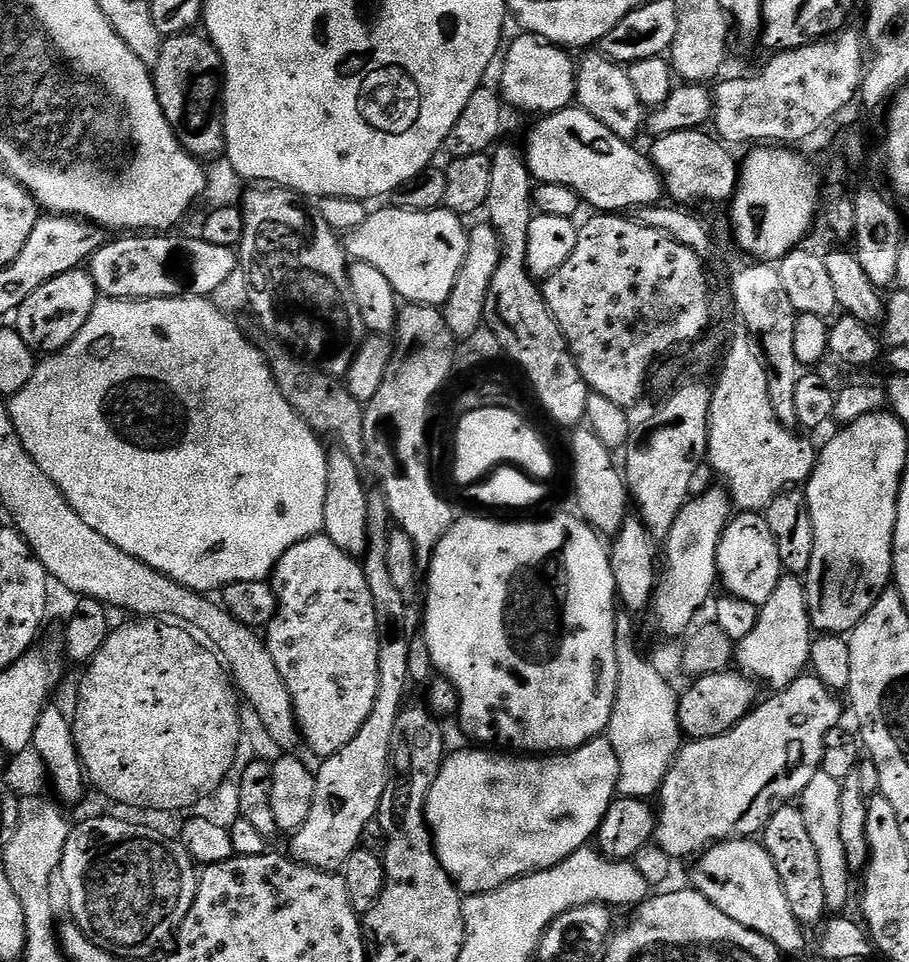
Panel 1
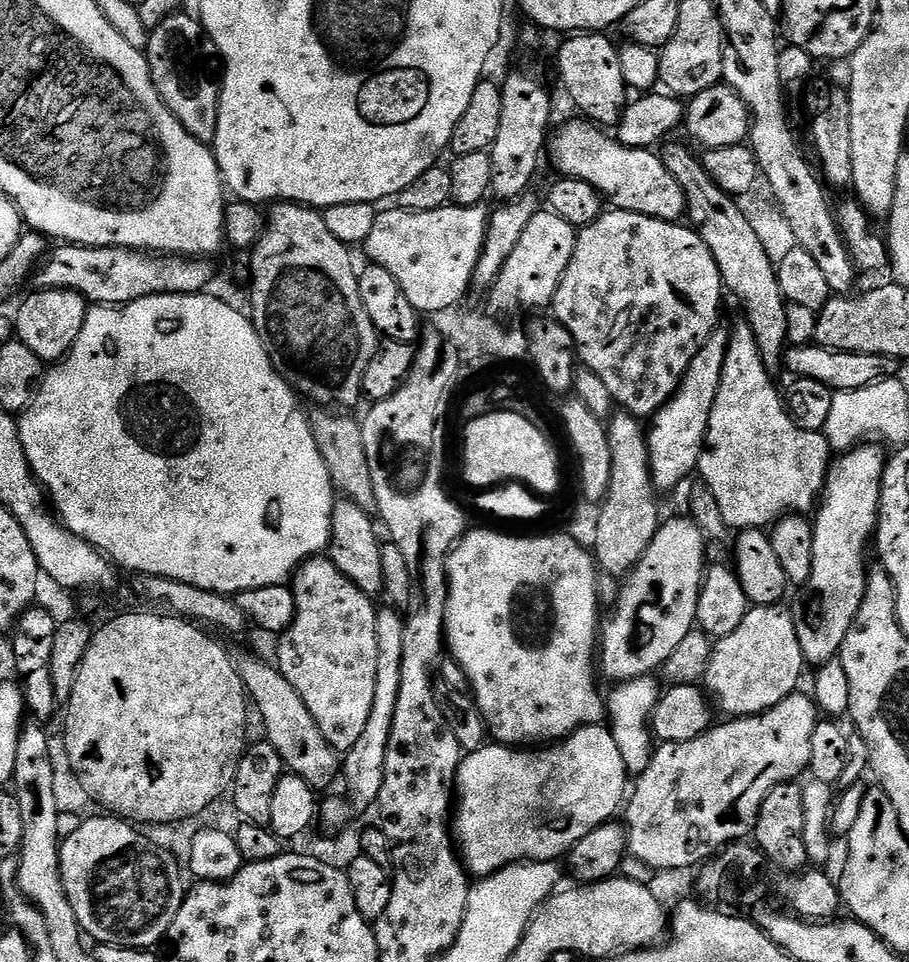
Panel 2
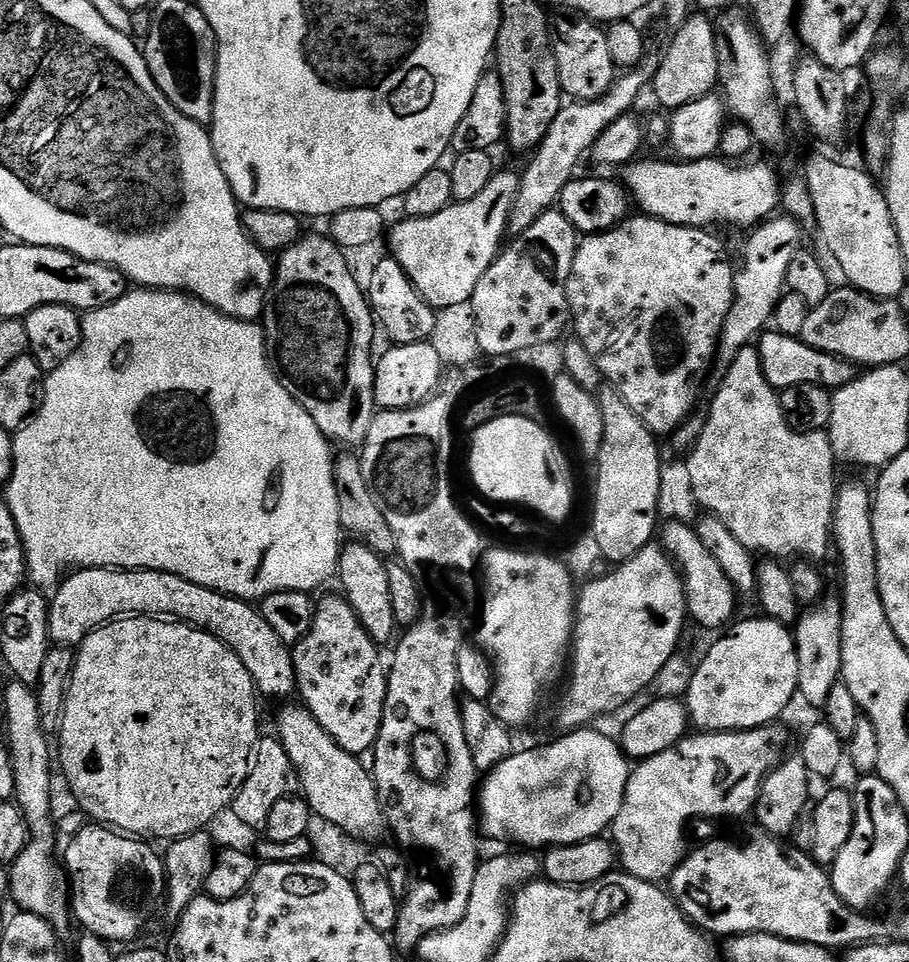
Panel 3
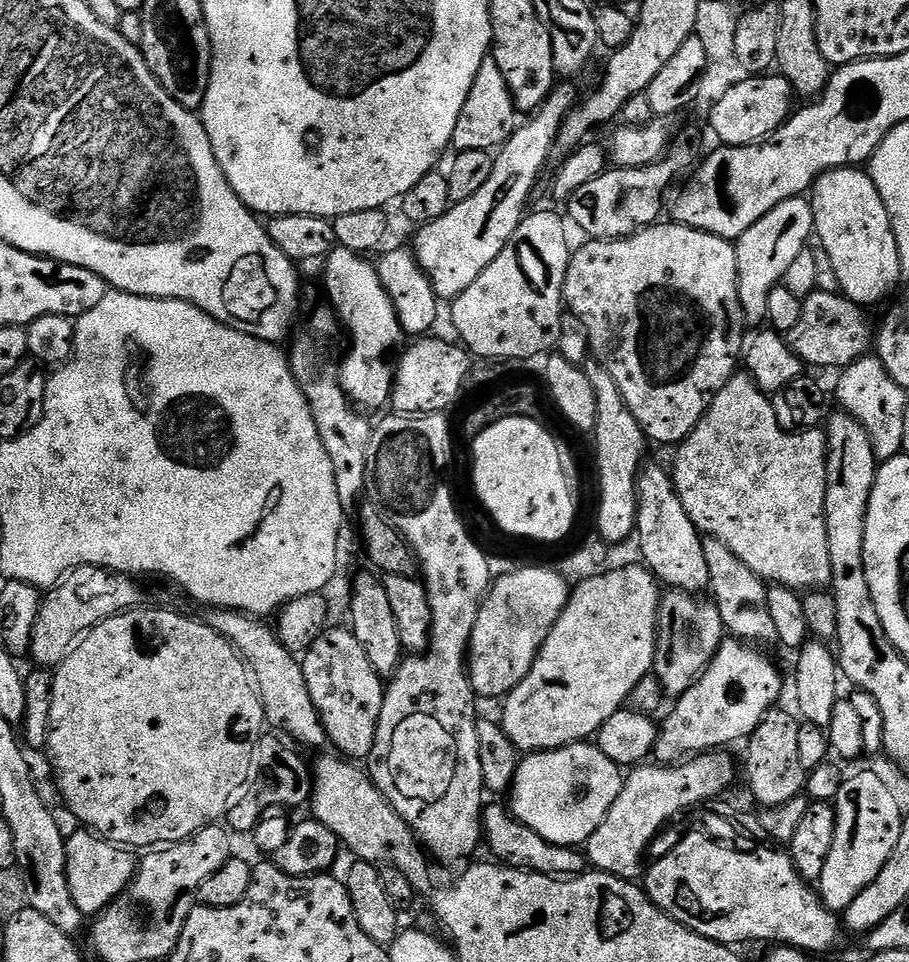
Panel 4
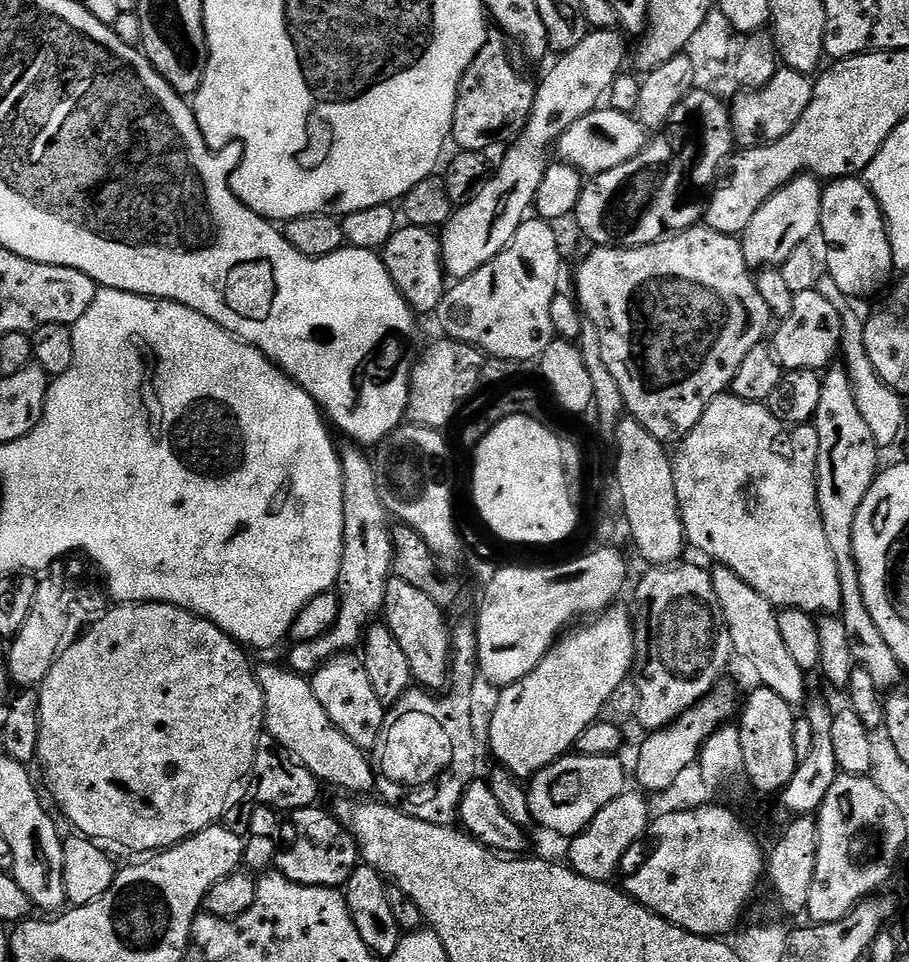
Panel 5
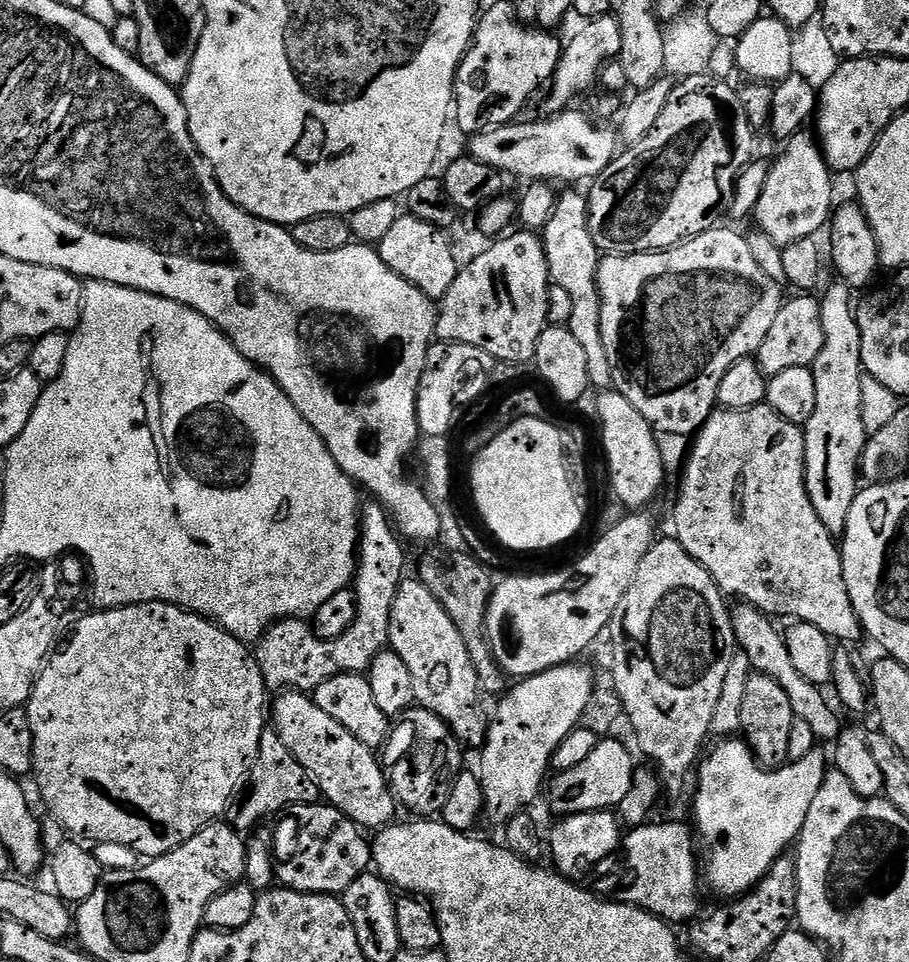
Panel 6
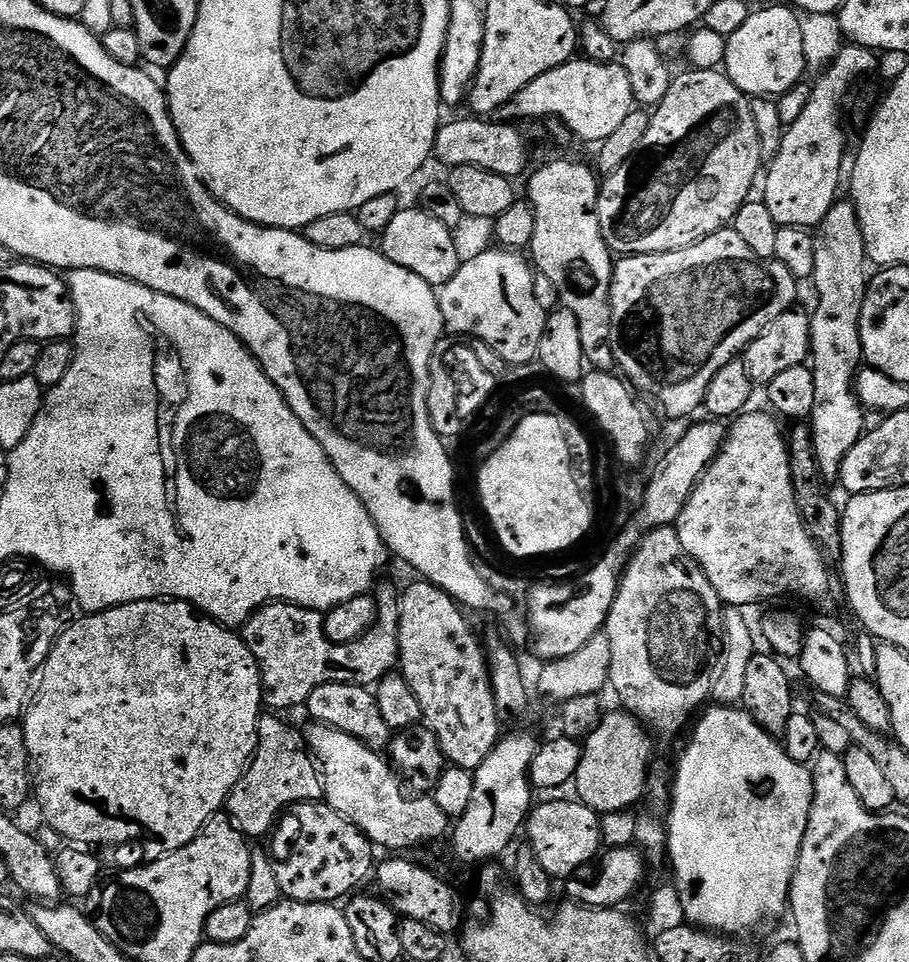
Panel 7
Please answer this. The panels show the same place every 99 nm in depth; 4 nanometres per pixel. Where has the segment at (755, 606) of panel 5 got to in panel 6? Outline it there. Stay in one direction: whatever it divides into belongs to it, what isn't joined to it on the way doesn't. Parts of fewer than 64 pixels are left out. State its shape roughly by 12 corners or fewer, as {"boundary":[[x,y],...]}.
{"boundary":[[752,604],[731,609],[752,672],[786,690],[797,720],[835,742],[842,721],[798,674],[783,631]]}

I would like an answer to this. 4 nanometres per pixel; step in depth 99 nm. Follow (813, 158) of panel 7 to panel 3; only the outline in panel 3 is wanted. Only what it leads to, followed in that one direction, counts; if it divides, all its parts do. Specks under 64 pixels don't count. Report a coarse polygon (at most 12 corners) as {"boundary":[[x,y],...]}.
{"boundary":[[776,214],[751,229],[734,272],[715,367],[769,327],[802,229]]}

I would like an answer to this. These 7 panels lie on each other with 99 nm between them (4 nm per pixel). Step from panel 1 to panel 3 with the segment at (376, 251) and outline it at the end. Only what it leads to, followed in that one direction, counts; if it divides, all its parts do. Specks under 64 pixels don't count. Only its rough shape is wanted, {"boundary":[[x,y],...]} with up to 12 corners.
{"boundary":[[519,171],[386,236],[431,308],[463,308],[502,251]]}

